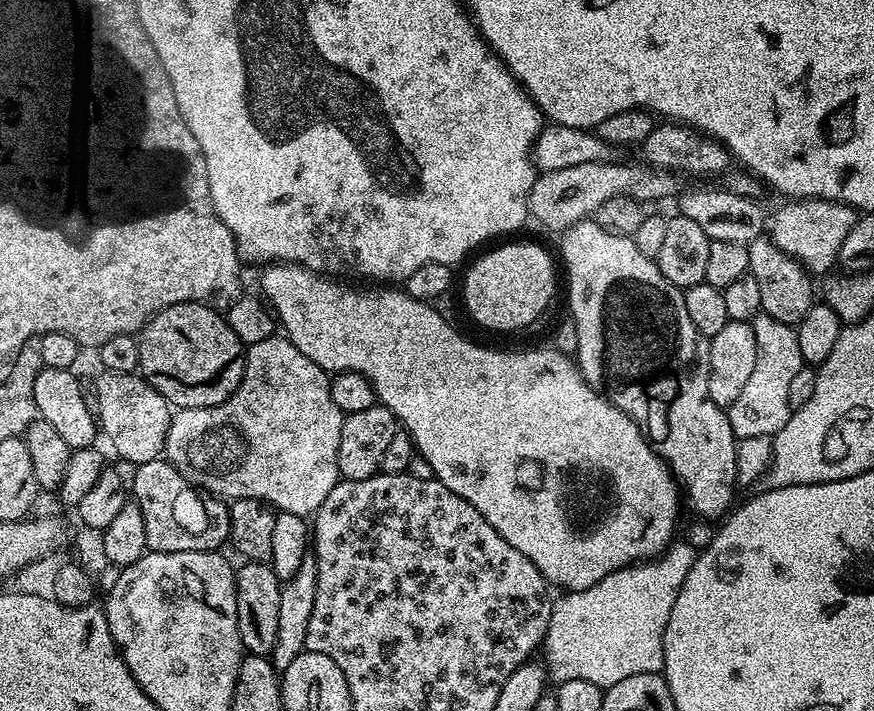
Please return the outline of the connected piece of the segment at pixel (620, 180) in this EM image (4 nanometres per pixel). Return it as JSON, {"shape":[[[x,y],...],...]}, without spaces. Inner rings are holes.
{"shape":[[[618,160],[582,162],[581,165],[539,173],[528,195],[529,215],[558,234],[579,221],[597,215],[601,206],[610,198],[624,196],[647,202],[646,200],[664,200],[671,192],[681,191],[681,177],[667,168],[653,168],[643,162],[620,163]]]}

